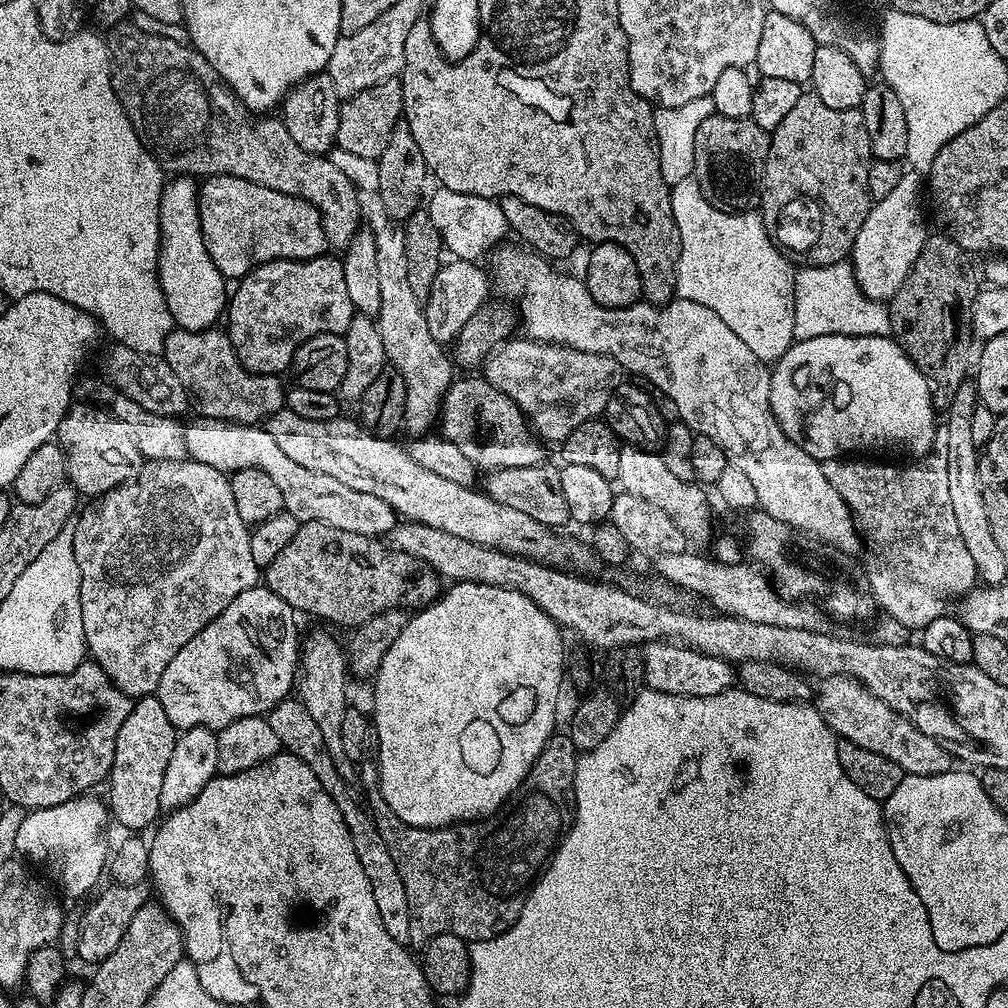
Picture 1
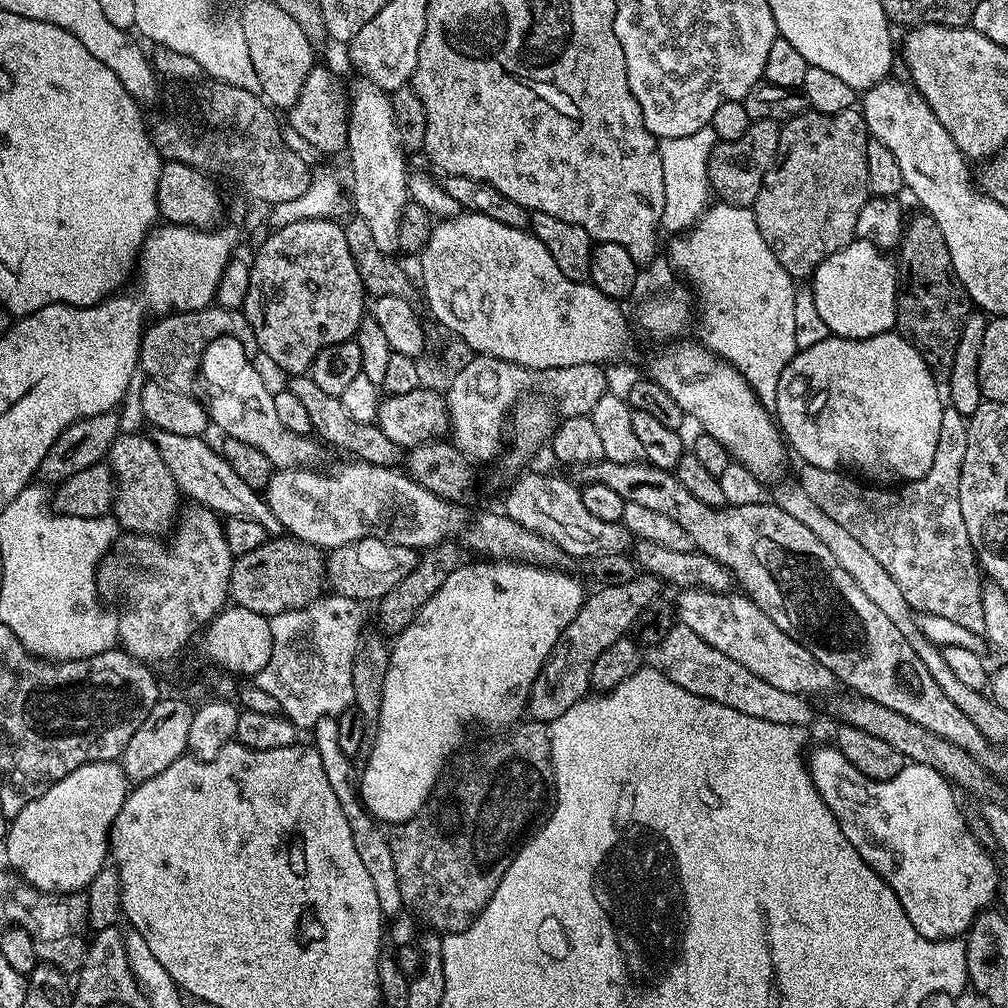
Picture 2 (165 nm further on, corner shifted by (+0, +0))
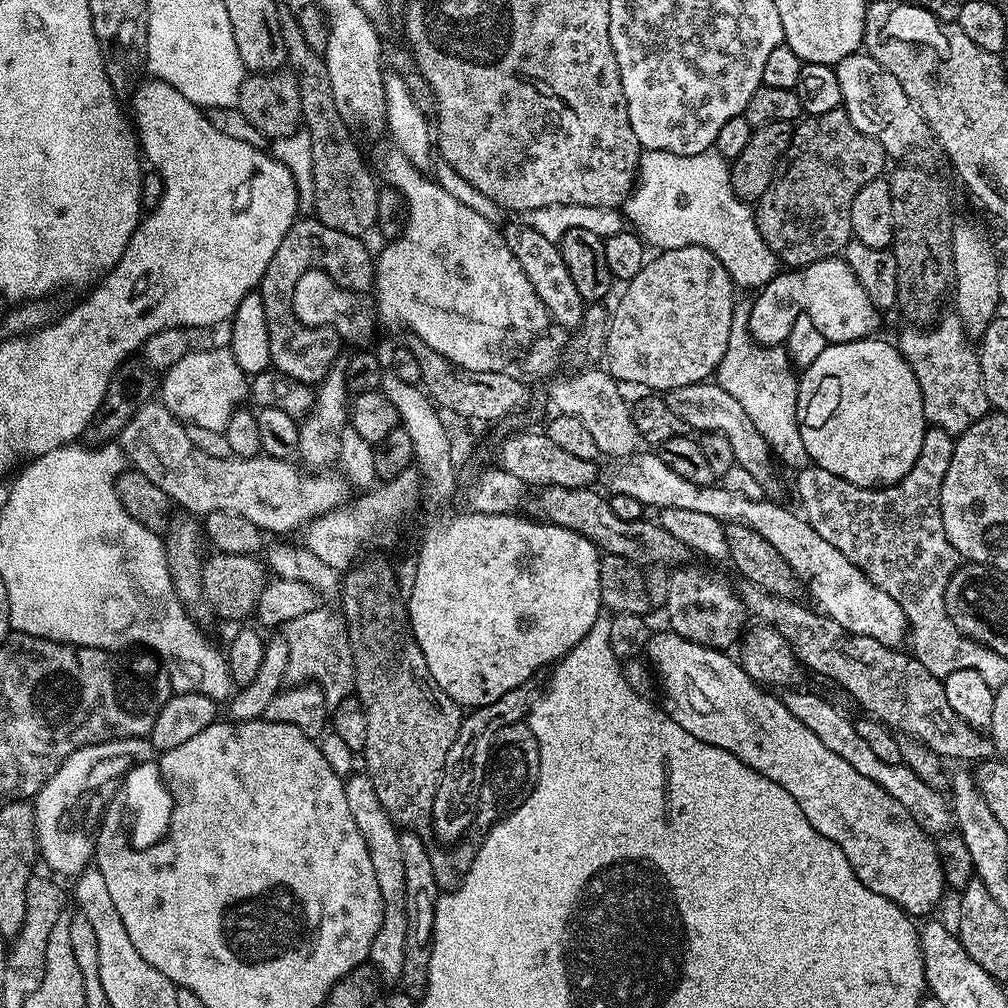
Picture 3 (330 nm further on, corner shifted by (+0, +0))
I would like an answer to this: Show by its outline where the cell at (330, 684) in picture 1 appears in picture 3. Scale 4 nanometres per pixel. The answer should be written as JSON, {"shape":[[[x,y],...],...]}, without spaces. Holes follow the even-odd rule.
{"shape":[[[353,771],[344,780],[346,802],[350,805],[350,814],[354,814],[354,822],[358,822],[358,830],[366,842],[366,850],[370,850],[370,863],[373,864],[374,874],[378,877],[378,890],[382,890],[382,906],[384,907],[382,926],[378,926],[378,934],[374,934],[374,946],[370,946],[368,960],[380,973],[380,979],[385,985],[396,986],[402,978],[406,939],[406,881],[405,864],[402,862],[401,855],[402,842],[389,809],[382,806],[374,790],[374,782],[363,771],[359,771]]]}

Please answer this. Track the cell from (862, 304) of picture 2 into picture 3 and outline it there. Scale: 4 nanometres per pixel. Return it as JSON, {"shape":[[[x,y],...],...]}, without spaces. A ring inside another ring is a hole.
{"shape":[[[841,257],[822,259],[796,271],[781,271],[755,296],[748,309],[748,332],[761,347],[779,347],[787,343],[790,330],[801,314],[811,319],[828,344],[867,339],[875,333],[881,316]]]}

